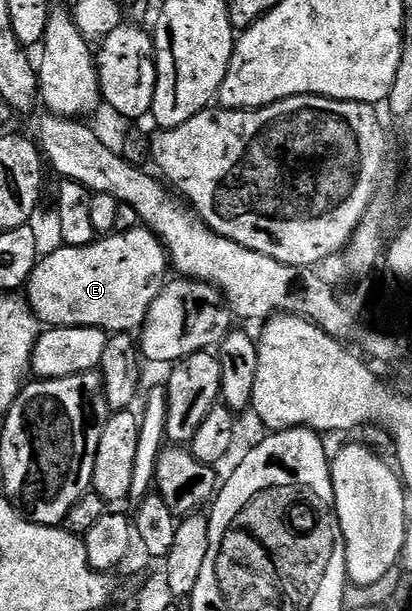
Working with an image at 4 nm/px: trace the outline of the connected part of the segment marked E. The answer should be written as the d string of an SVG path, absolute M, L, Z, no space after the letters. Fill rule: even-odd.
M138 225L129 231L117 231L98 238L86 247L61 246L57 252L42 258L29 277L27 300L46 328L97 327L106 333L133 333L144 327L155 297L159 297L165 288L165 274L170 274L170 271L171 264L165 246L148 227Z

